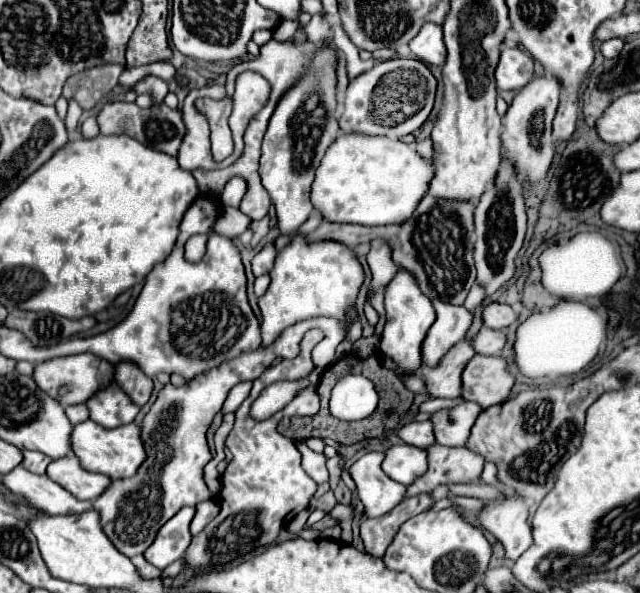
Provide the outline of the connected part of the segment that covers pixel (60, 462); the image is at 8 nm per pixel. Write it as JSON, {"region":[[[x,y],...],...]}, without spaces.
{"region":[[[76,457],[54,459],[48,465],[46,475],[58,485],[62,485],[68,493],[74,493],[74,497],[78,497],[80,501],[86,501],[86,499],[92,501],[100,497],[100,493],[110,485],[110,479],[106,475],[90,473],[82,469]]]}

